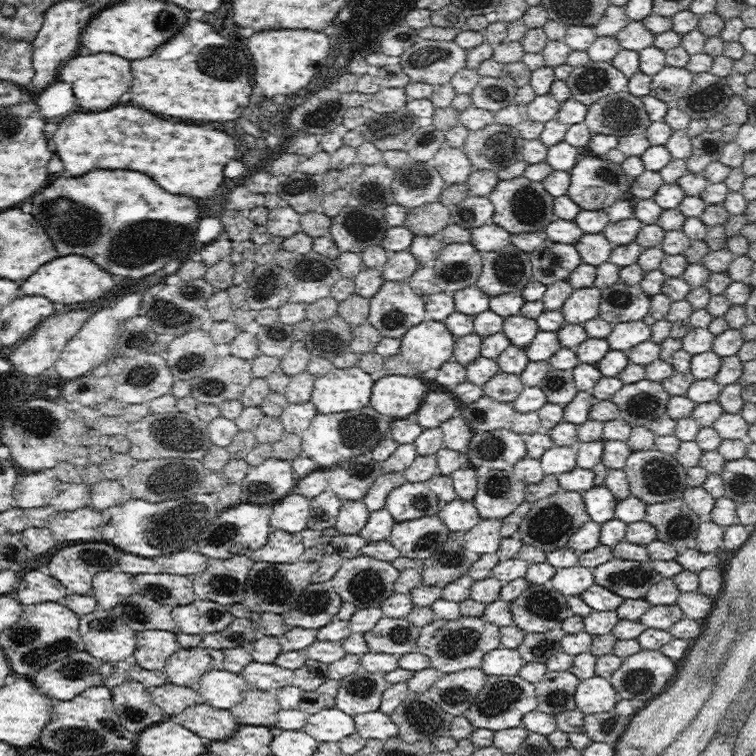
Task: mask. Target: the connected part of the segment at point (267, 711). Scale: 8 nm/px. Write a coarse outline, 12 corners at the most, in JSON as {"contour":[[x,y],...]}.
{"contour":[[248,689],[228,711],[241,725],[277,724],[277,690]]}

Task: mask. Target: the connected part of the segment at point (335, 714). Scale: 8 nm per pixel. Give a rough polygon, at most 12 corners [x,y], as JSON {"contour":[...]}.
{"contour":[[334,706],[309,715],[303,731],[338,743],[355,733],[353,716]]}

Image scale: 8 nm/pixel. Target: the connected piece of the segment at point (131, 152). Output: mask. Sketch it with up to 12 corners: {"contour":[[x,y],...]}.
{"contour":[[142,108],[58,124],[68,176],[148,174],[172,194],[214,196],[234,140]]}

